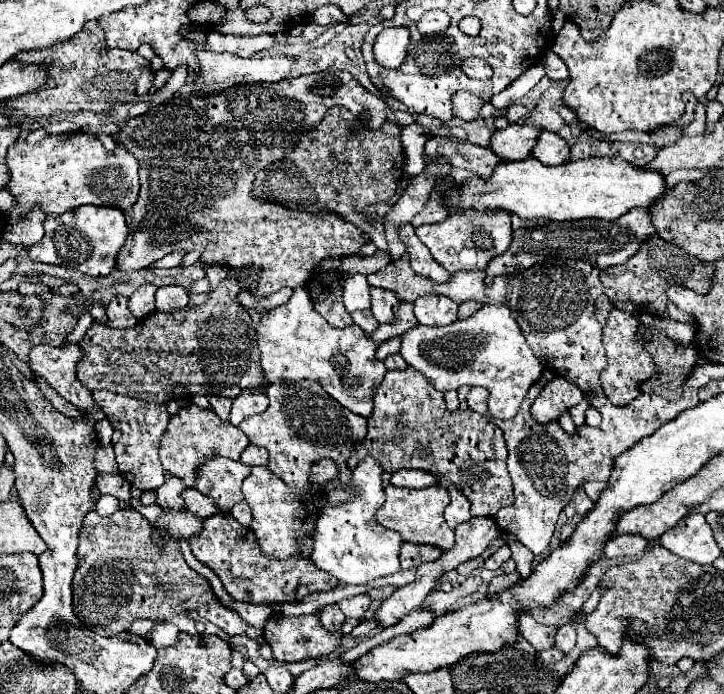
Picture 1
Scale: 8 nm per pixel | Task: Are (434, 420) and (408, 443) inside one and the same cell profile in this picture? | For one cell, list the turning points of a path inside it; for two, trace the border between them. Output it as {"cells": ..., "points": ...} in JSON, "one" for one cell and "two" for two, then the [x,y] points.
{"cells":"one","points":[[422,433]]}

